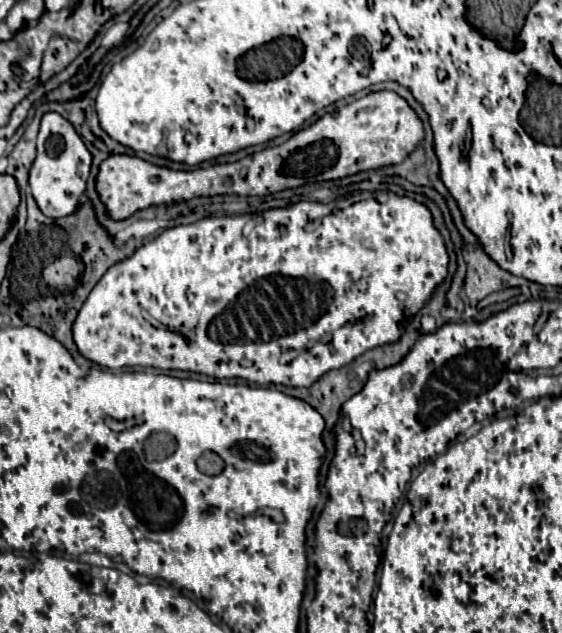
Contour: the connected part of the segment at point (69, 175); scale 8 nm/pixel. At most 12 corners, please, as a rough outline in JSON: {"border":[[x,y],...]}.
{"border":[[59,112],[43,114],[31,194],[51,218],[73,214],[91,152]]}

